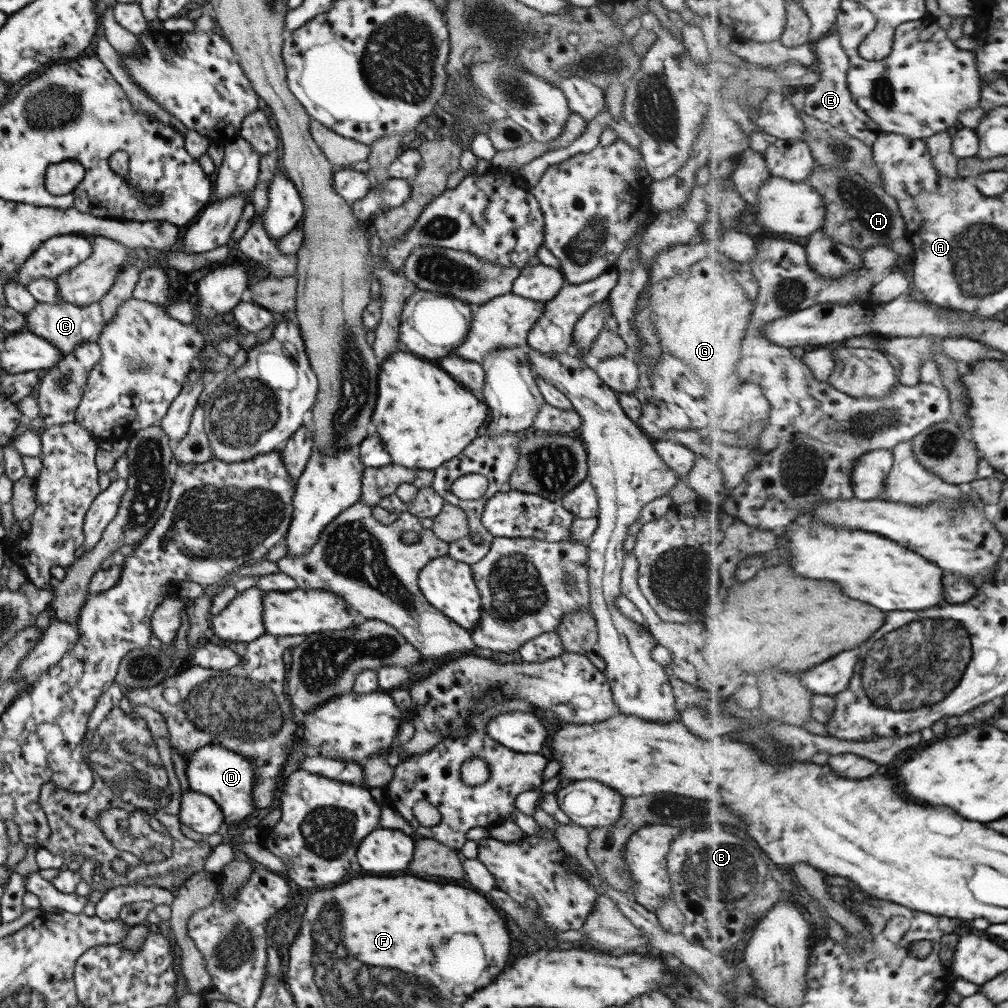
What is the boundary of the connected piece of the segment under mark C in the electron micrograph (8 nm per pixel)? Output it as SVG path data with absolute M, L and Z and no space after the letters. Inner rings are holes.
M62 301L56 304L44 304L36 302L33 309L24 315L25 327L24 329L47 340L57 348L61 355L70 353L77 345L95 344L101 332L101 326L104 324L101 310L97 303L92 303L84 306L74 306L70 303L63 303Z

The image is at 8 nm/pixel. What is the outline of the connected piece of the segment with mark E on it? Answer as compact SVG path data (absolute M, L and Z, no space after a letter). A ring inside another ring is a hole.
M837 28L831 29L827 36L823 36L813 45L816 53L816 64L820 70L821 80L813 84L805 94L803 110L809 115L827 122L855 138L873 146L875 141L885 132L853 99L848 85L848 70L851 68L849 55L843 49L841 33Z

